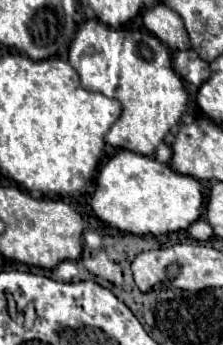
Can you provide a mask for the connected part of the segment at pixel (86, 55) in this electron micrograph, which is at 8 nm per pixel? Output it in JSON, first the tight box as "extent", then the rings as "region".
{"extent":[69,20,187,156],"region":[[[87,20],[75,34],[71,46],[69,46],[69,64],[75,68],[75,72],[81,78],[81,86],[89,92],[99,92],[105,96],[111,96],[121,102],[123,112],[119,120],[109,128],[105,134],[105,142],[113,148],[131,150],[137,154],[151,156],[159,142],[163,142],[165,134],[181,122],[181,116],[187,112],[187,92],[183,88],[181,78],[175,74],[171,66],[171,54],[169,48],[163,46],[151,32],[145,30],[115,30],[109,26],[103,26],[99,20]]]}

